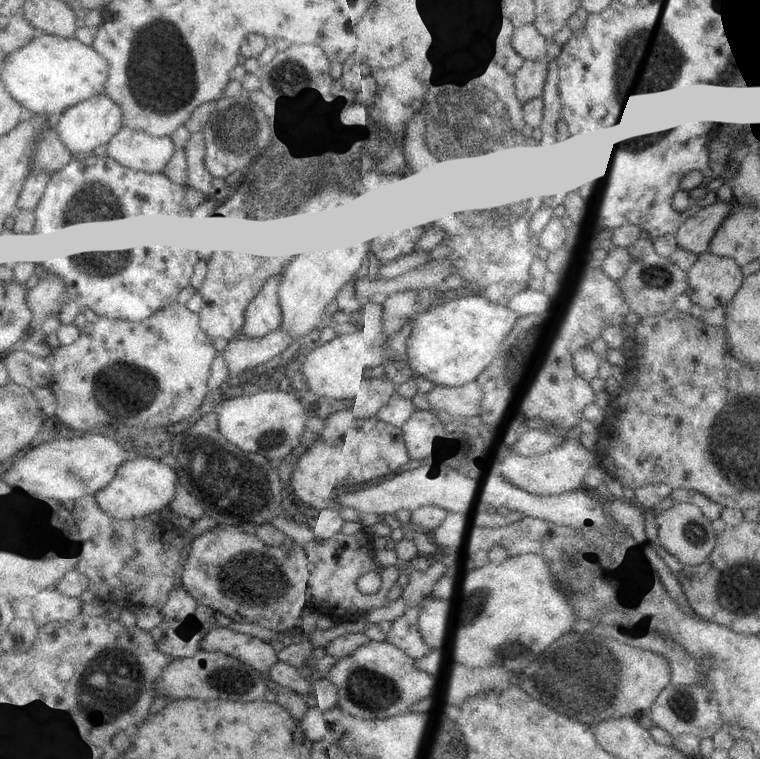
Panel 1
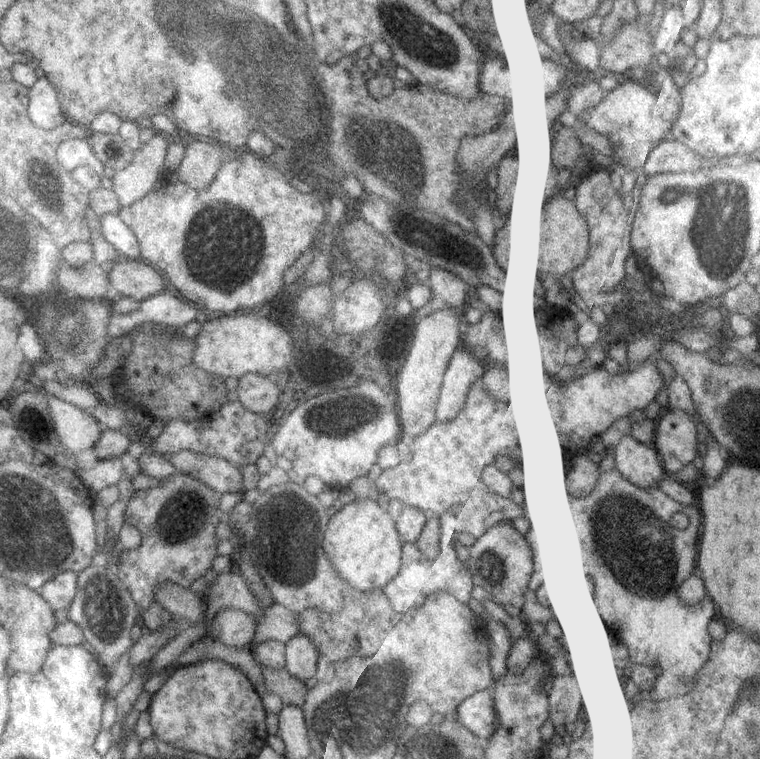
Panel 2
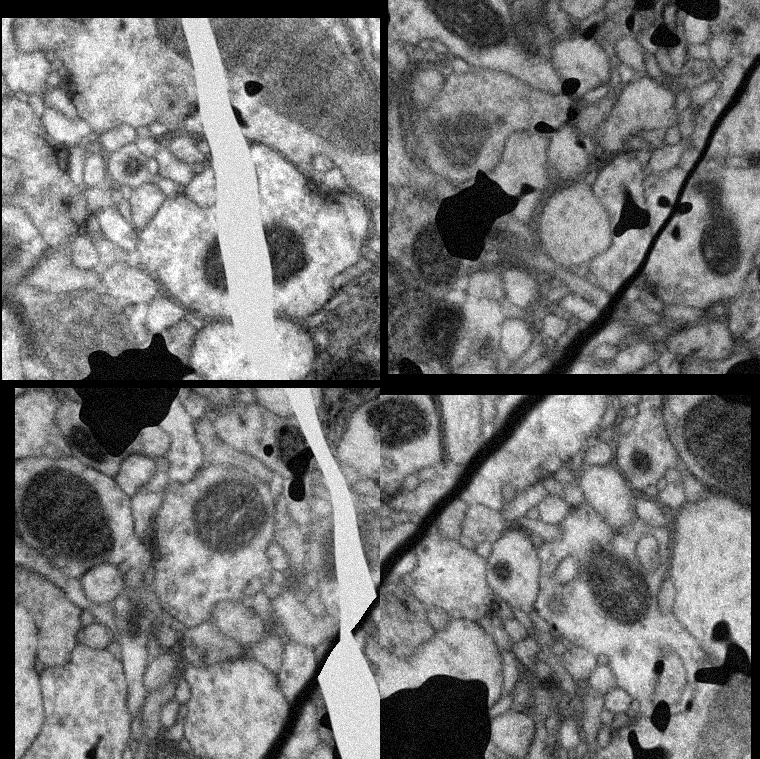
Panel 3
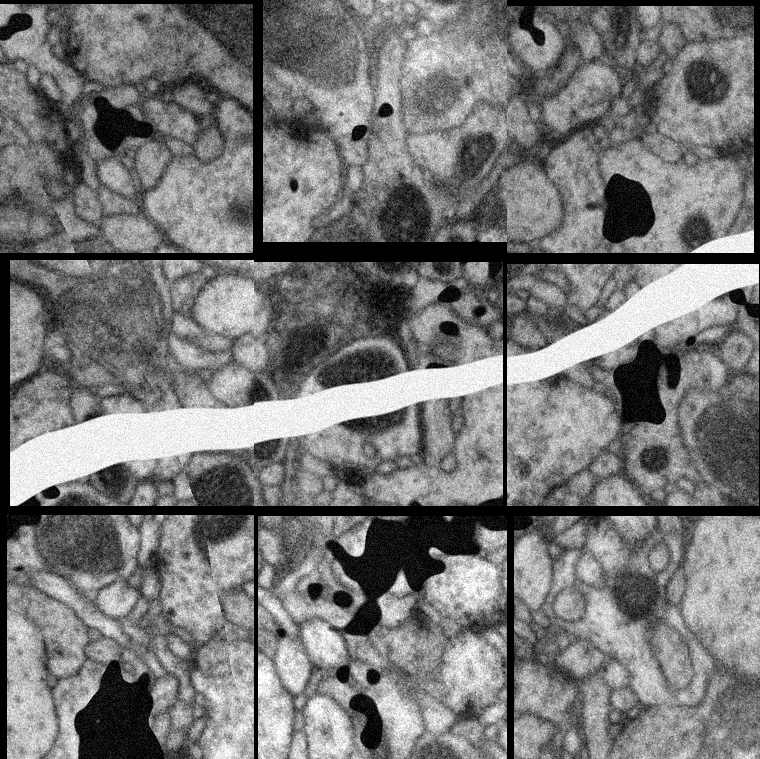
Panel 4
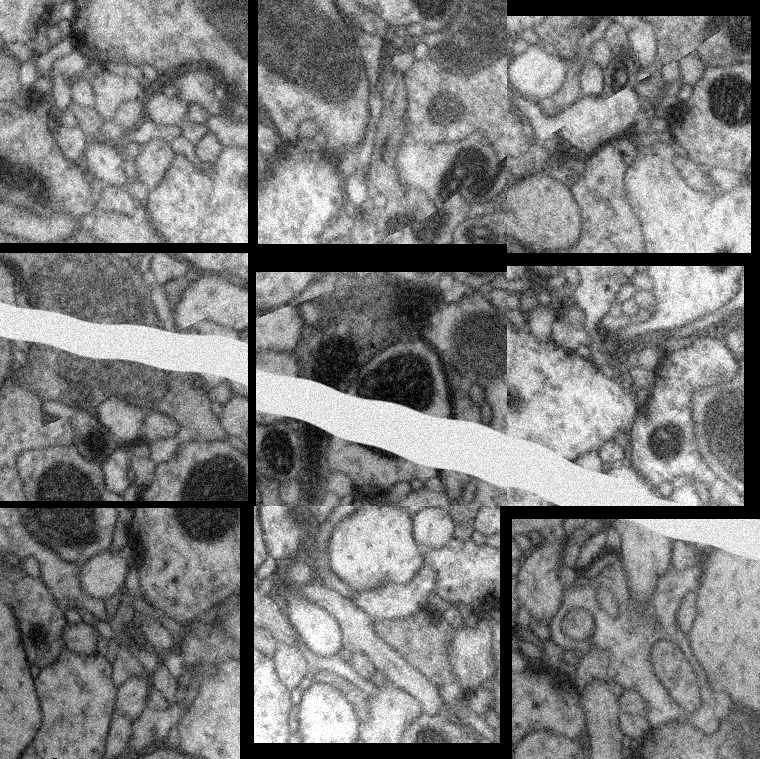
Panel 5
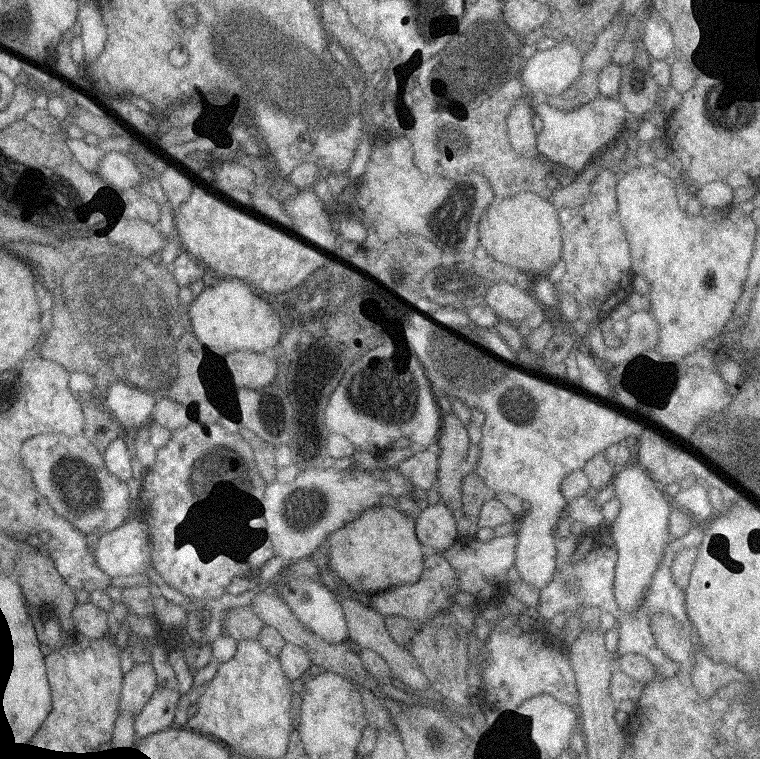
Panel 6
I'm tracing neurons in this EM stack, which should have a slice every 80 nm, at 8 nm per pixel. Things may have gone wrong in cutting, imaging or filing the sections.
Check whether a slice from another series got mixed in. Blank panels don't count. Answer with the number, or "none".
1

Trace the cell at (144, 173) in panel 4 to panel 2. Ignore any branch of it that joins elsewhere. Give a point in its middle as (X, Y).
(132, 184)

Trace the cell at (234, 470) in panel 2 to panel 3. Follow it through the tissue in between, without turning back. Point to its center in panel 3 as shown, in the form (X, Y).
(217, 453)

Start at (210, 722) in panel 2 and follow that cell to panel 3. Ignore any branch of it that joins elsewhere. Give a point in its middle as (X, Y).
(238, 722)

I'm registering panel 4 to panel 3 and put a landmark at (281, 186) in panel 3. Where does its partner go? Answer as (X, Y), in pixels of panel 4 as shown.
(244, 142)

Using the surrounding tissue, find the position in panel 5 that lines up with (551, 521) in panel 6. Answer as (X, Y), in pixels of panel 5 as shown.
(558, 557)

